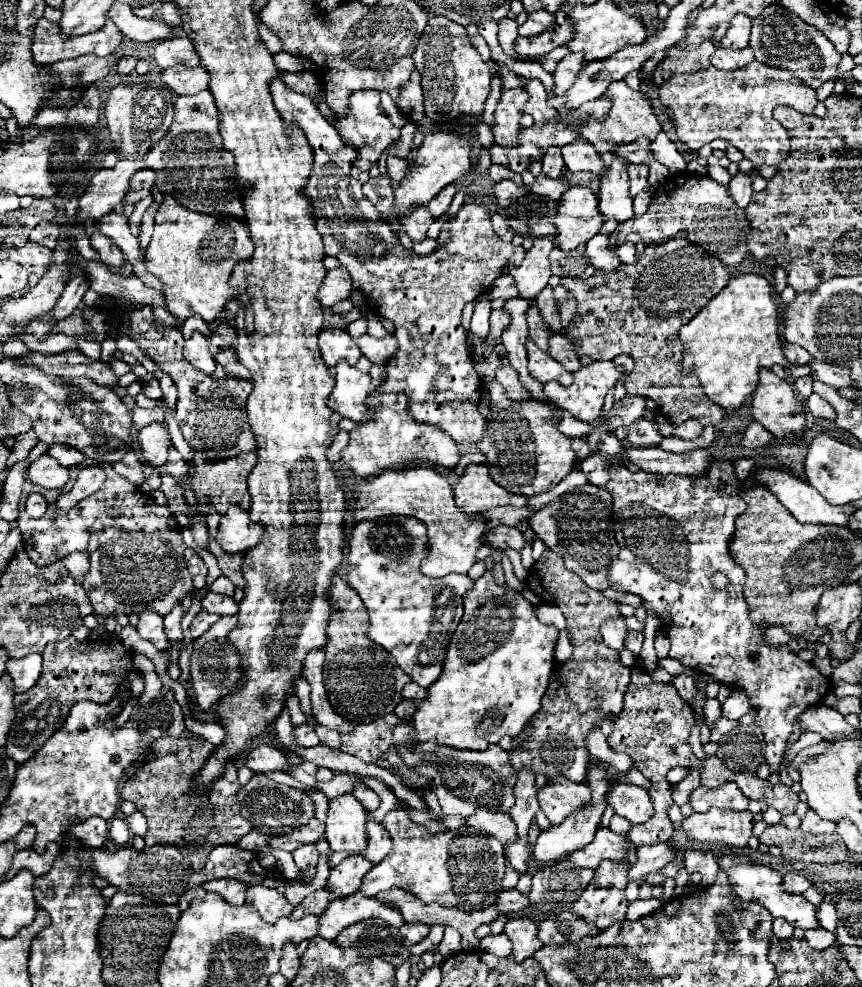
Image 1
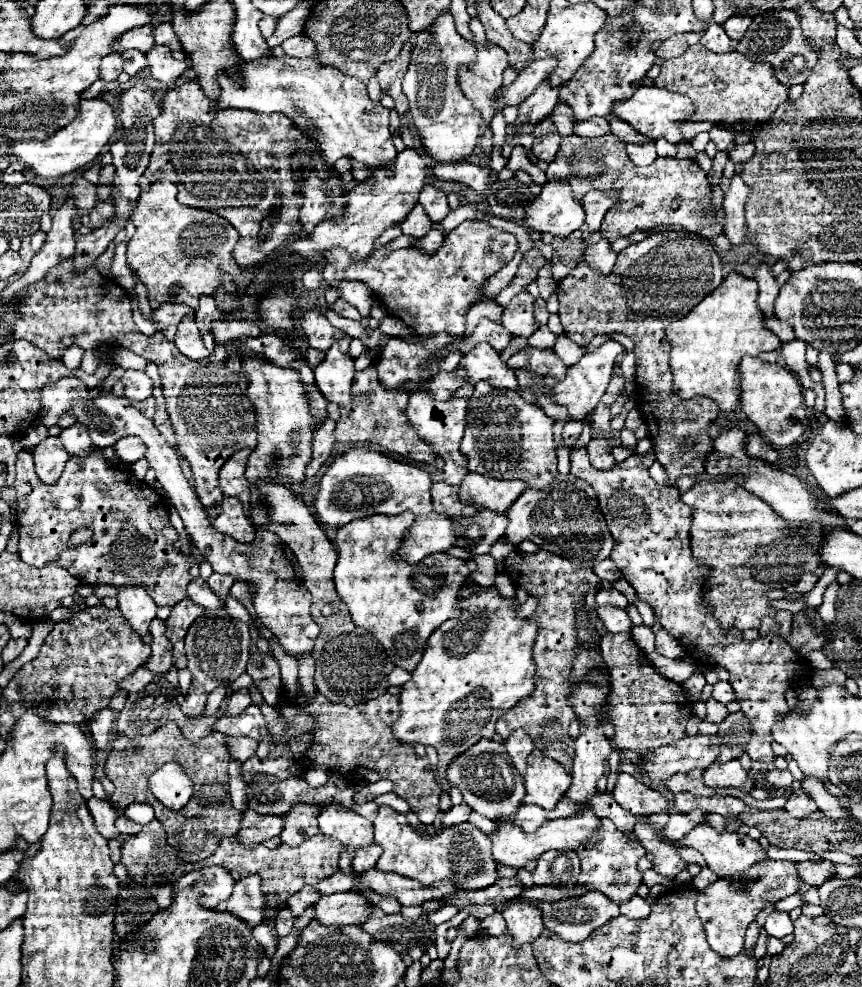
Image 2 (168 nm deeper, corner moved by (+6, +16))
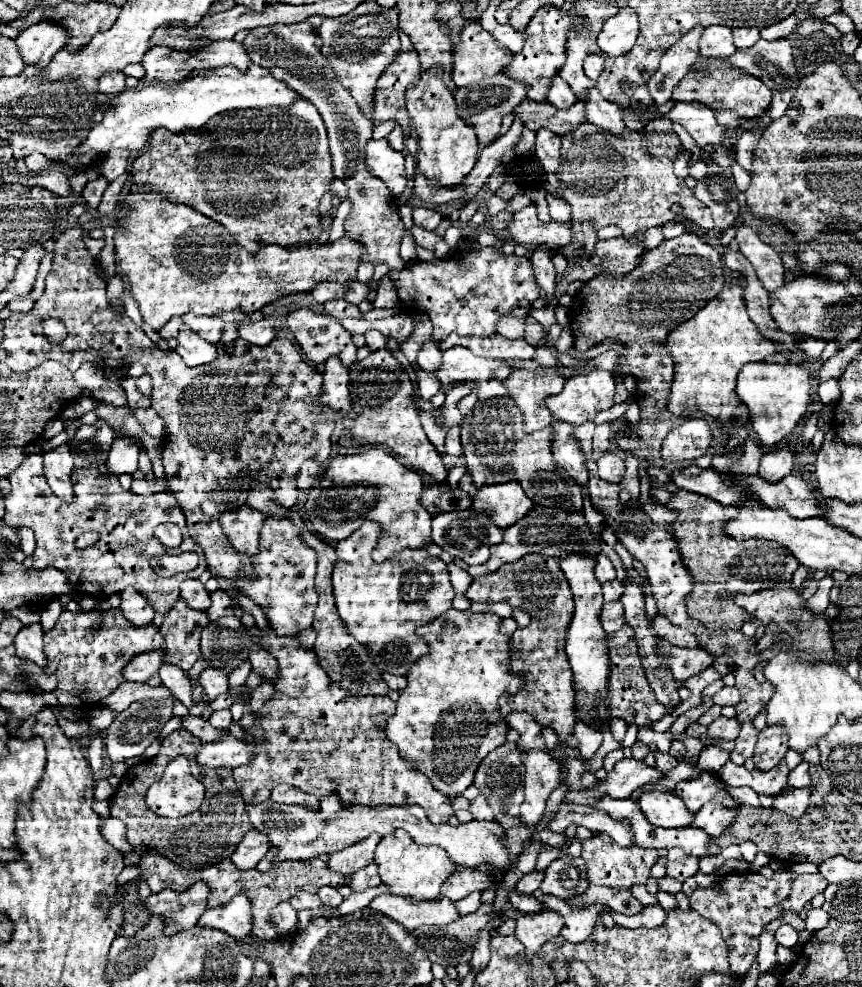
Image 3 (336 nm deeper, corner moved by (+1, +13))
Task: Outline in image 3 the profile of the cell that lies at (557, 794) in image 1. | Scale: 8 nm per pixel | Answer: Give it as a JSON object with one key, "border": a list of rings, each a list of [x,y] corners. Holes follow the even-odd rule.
{"border":[[[531,751],[523,757],[525,765],[525,801],[521,803],[521,821],[535,825],[545,813],[545,801],[561,785],[559,763],[545,751]]]}

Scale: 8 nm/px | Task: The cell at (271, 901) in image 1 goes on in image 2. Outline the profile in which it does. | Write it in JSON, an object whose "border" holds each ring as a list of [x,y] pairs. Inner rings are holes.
{"border":[[[248,876],[234,884],[234,890],[228,900],[216,904],[212,910],[230,912],[236,918],[244,920],[250,928],[258,926],[264,918],[264,896],[260,892],[260,878]]]}

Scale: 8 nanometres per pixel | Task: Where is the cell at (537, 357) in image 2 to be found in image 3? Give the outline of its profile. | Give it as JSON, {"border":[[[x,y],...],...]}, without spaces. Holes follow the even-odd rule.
{"border":[[[517,369],[505,379],[509,397],[515,399],[517,407],[525,415],[525,433],[543,429],[553,421],[549,409],[545,407],[545,397],[561,393],[563,385],[565,377],[557,371],[539,375],[527,369]]]}

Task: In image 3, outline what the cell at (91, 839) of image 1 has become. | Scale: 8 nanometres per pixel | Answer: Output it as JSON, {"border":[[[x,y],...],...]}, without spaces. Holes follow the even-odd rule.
{"border":[[[109,815],[109,817],[101,817],[101,833],[103,833],[105,839],[109,839],[109,843],[111,843],[117,851],[127,853],[127,851],[133,849],[133,847],[129,845],[127,837],[125,837],[125,825],[123,825],[123,821],[119,821],[119,819],[111,817],[111,815]]]}

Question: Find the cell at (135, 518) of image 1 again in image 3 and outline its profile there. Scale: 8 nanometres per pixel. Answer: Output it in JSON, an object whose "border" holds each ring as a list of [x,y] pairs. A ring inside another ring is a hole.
{"border":[[[41,453],[29,455],[25,463],[9,475],[11,493],[5,495],[3,523],[9,527],[31,527],[35,531],[37,547],[33,551],[33,567],[45,569],[47,565],[53,565],[61,569],[73,583],[73,589],[81,595],[109,597],[133,585],[143,591],[155,611],[167,613],[173,603],[179,601],[179,585],[189,575],[181,573],[175,577],[159,577],[149,561],[165,553],[165,547],[153,535],[157,525],[177,523],[185,527],[183,511],[177,507],[175,499],[167,493],[137,495],[133,491],[125,491],[115,475],[101,475],[97,469],[75,469],[71,479],[75,489],[73,501],[65,503],[53,495],[45,481]],[[85,531],[97,531],[101,539],[91,547],[77,551],[75,539]]]}

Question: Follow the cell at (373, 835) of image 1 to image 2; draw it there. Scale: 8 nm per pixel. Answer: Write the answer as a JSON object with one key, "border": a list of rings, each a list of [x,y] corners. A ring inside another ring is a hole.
{"border":[[[372,844],[372,848],[368,848],[368,850],[358,850],[354,860],[352,860],[354,872],[362,874],[362,872],[372,870],[376,866],[376,860],[380,858],[380,854],[382,854],[382,848],[376,846],[376,844]]]}

